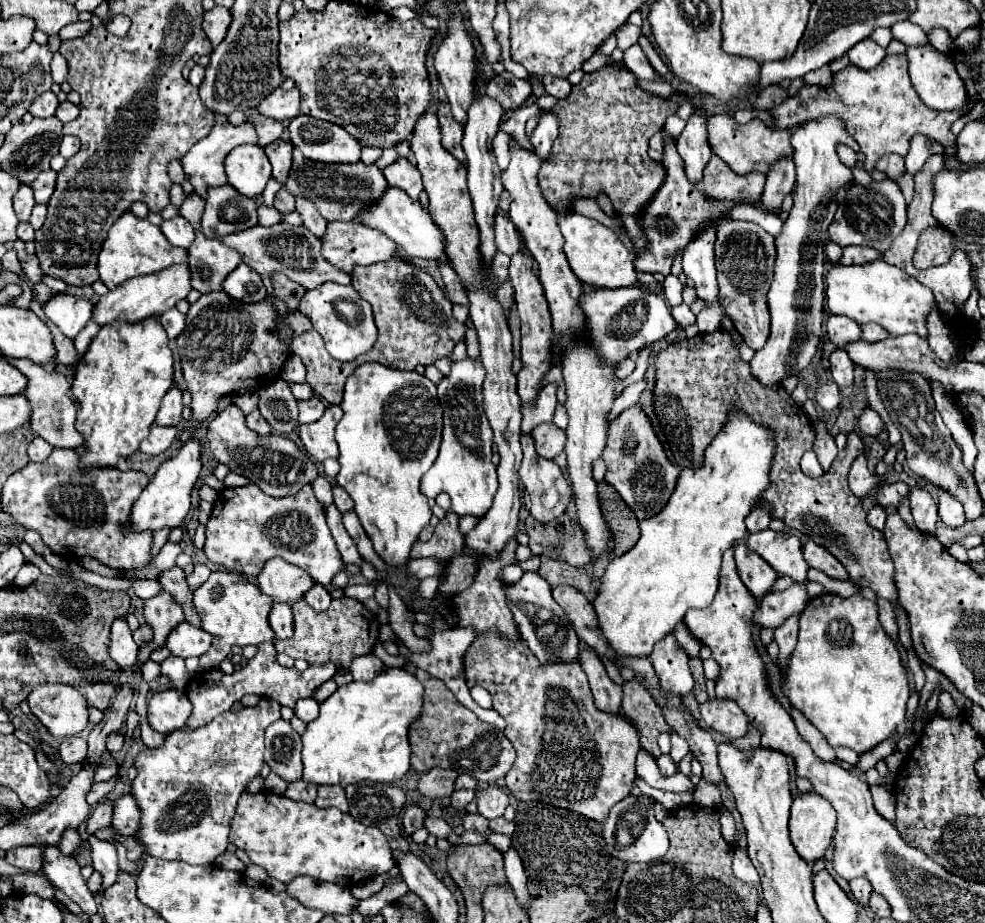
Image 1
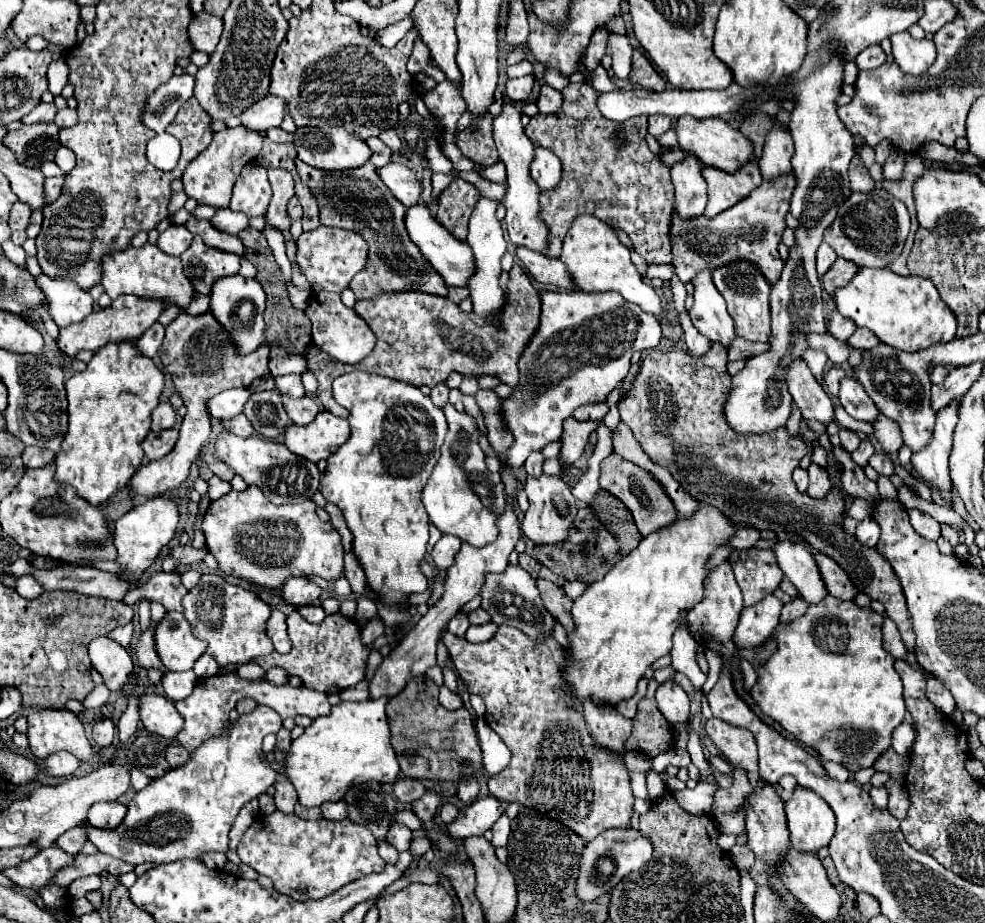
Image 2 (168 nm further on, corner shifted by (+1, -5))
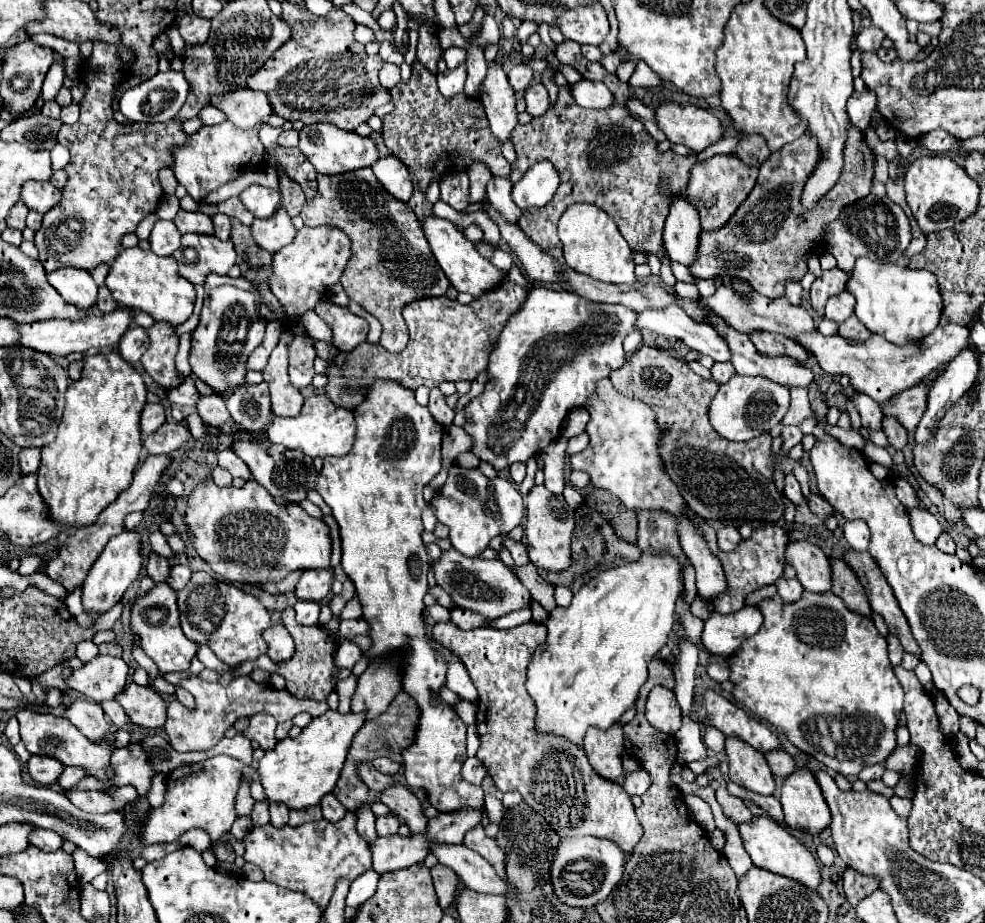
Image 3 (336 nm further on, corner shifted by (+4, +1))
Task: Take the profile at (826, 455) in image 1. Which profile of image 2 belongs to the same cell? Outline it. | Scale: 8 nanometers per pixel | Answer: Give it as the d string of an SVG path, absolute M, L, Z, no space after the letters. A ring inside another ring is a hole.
M813 463L813 465L807 469L807 473L809 473L809 489L807 489L807 493L813 495L815 499L823 499L823 497L829 493L829 489L831 489L827 471L825 471L823 467L819 467L819 465Z

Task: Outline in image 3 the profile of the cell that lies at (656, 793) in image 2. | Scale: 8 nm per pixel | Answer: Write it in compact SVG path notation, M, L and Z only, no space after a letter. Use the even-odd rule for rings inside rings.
M638 769L624 777L624 789L630 795L644 795L650 789L650 783L652 783L652 779L644 769Z

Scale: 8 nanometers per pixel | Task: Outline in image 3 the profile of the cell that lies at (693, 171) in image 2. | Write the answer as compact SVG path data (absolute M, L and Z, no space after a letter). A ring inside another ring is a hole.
M676 195L664 225L664 247L672 261L690 265L696 257L700 219L694 205L684 195Z

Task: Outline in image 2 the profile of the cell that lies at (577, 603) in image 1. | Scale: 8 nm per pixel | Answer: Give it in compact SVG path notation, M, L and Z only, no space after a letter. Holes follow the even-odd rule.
M537 579L537 589L541 593L541 599L543 599L543 605L545 609L555 615L555 619L567 629L567 631L573 631L573 619L571 619L571 605L573 601L563 593L561 587L557 587L555 583L551 581L545 581L545 579Z

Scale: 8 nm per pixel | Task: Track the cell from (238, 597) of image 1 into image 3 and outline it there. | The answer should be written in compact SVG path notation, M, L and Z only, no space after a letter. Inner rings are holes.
M196 571L192 573L192 581L178 591L178 609L180 625L186 637L198 645L208 645L216 657L230 667L256 659L268 649L266 641L262 639L262 631L272 625L270 613L254 595L238 589L232 583L224 583L204 571Z

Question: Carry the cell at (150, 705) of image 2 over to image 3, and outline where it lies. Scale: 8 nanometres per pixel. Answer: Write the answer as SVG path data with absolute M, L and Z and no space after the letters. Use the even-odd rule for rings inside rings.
M130 683L122 693L114 697L126 711L126 715L140 727L162 729L166 723L166 701L150 685L140 687Z

